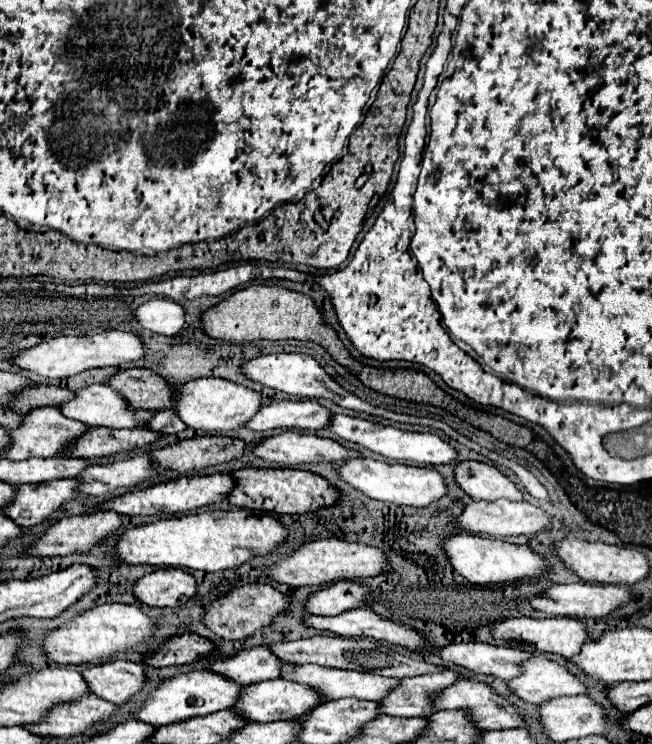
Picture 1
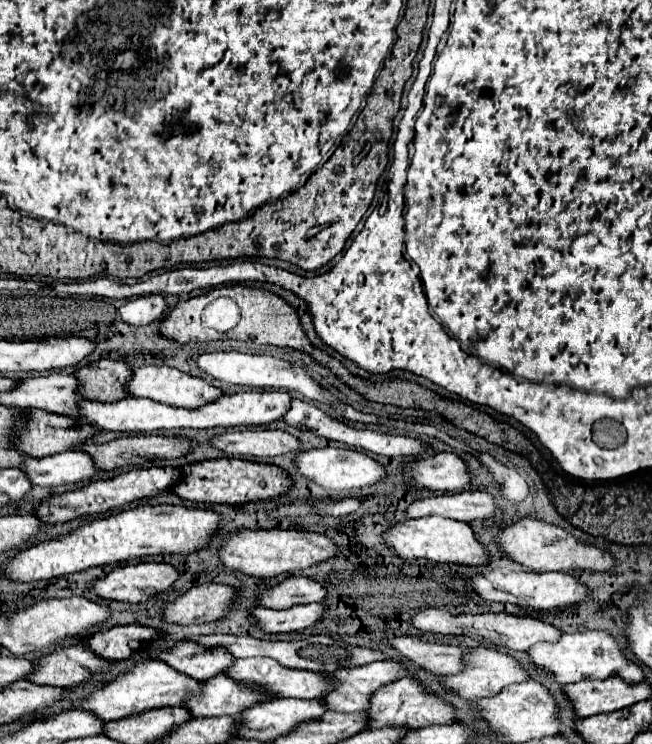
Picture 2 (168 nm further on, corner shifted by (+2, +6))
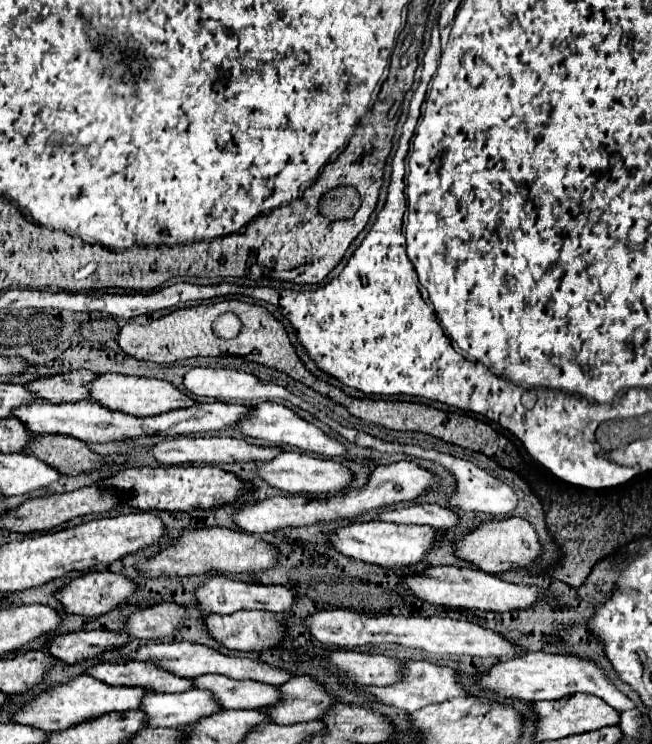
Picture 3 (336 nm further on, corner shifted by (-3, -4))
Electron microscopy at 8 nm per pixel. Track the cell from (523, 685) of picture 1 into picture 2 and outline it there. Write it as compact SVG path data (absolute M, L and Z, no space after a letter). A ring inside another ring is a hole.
M478 647L476 651L468 653L466 657L466 669L458 675L450 675L450 677L444 677L444 683L448 689L456 691L460 697L464 699L480 699L480 697L494 697L498 695L506 685L514 685L514 683L522 683L522 681L528 681L532 679L528 669L520 665L520 661L502 651L502 649L494 649L494 647Z

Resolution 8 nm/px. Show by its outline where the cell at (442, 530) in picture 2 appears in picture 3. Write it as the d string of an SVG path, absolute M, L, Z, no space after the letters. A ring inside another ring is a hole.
M369 521L369 523L351 523L327 535L331 547L335 547L341 555L383 565L383 567L405 567L423 559L423 555L433 547L433 541L441 535L441 531L425 525L397 525L385 521Z

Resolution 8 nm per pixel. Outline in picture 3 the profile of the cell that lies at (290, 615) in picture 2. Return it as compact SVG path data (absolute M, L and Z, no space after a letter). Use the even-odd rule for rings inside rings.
M235 611L231 615L205 615L203 627L205 631L221 643L225 649L231 651L261 651L273 649L281 643L285 635L285 617L281 613L267 613L267 611Z

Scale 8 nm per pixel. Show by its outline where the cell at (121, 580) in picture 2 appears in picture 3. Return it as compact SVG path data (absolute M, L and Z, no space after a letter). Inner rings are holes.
M91 571L57 589L55 599L67 613L99 617L115 609L133 591L135 583L123 575Z

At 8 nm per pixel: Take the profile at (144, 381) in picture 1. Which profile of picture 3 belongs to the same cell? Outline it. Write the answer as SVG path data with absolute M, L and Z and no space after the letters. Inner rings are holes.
M81 369L81 371L67 371L51 377L39 377L25 387L37 395L39 399L51 401L51 403L75 403L81 399L87 399L87 383L95 379L93 371Z

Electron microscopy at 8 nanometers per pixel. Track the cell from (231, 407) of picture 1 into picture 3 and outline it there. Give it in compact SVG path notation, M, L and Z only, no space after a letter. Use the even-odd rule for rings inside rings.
M119 373L97 375L87 385L87 391L89 391L89 399L99 403L101 407L107 407L109 411L121 411L121 413L127 413L133 417L151 417L151 415L159 415L159 413L167 413L173 409L195 405L195 401L191 401L185 393L181 393L177 387L173 387L167 381L129 377L129 375L119 375Z

